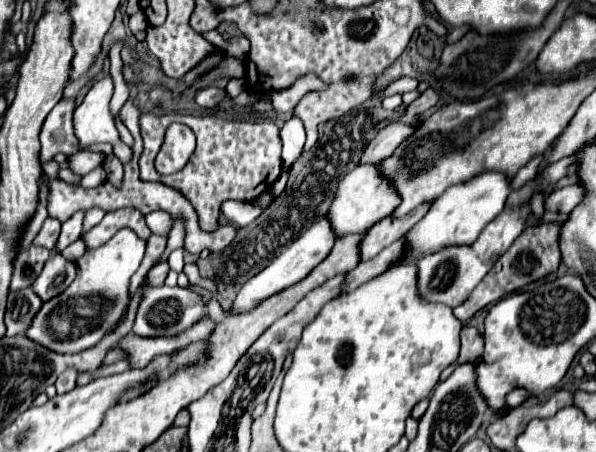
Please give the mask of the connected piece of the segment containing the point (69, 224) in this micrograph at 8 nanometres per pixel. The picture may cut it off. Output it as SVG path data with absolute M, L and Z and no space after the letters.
M85 212L73 214L67 222L63 222L61 234L59 234L59 240L57 240L57 246L55 246L55 248L57 248L55 254L61 252L61 250L65 250L71 242L75 242L75 240L79 238L79 234L81 234L81 224L83 224L83 216L85 216Z

